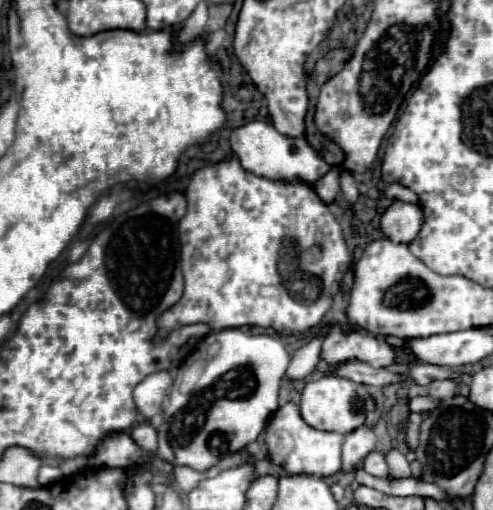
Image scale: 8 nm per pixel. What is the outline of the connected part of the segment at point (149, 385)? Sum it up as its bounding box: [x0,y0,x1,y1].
[133,371,171,419]

